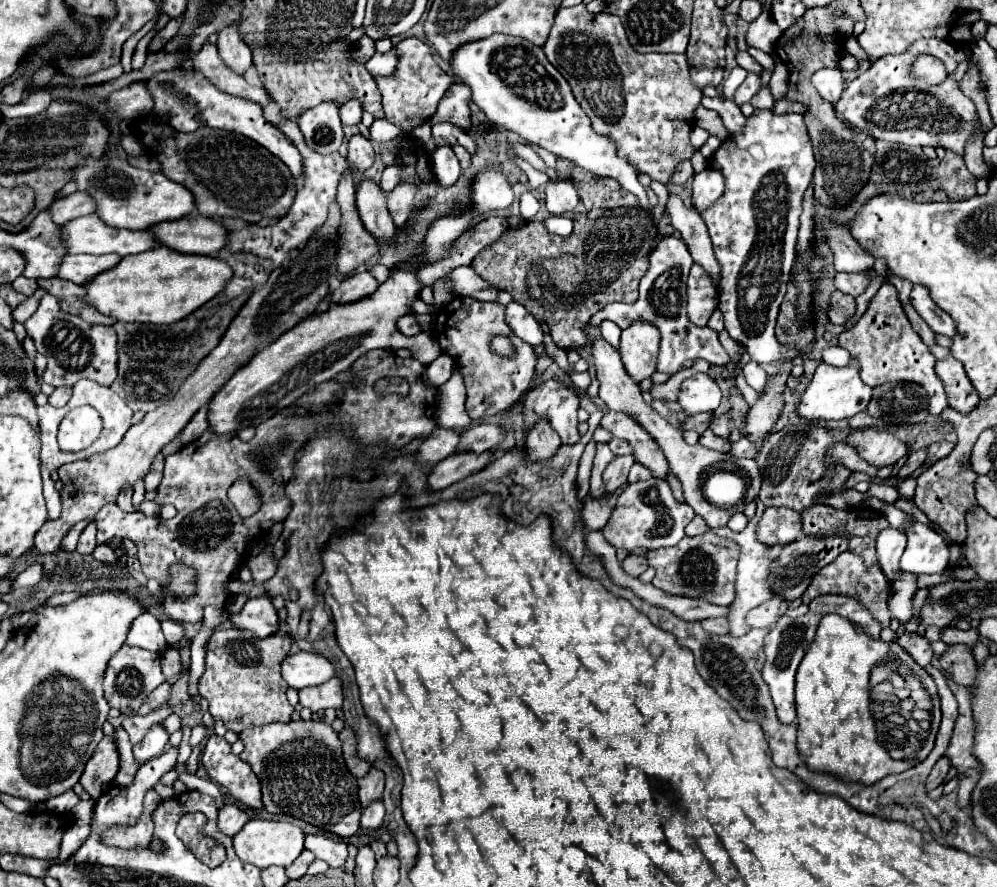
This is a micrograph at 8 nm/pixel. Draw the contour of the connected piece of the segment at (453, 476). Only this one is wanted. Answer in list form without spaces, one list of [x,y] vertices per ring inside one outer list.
[[[464,451],[464,453],[454,453],[450,457],[446,457],[444,461],[440,461],[434,471],[428,477],[428,483],[432,489],[444,489],[464,477],[468,477],[470,473],[476,473],[480,469],[484,469],[490,461],[494,461],[494,453],[492,451],[484,451],[480,455]]]

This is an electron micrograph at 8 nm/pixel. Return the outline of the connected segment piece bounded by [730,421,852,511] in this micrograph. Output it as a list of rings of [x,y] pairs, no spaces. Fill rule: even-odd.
[[[804,421],[798,425],[790,425],[776,433],[770,433],[760,449],[754,449],[754,443],[748,437],[732,443],[730,453],[738,458],[750,457],[756,459],[762,471],[762,489],[758,499],[770,507],[788,507],[794,511],[804,511],[812,507],[816,501],[824,501],[834,493],[842,493],[844,485],[850,477],[850,469],[844,465],[828,465],[828,449],[836,443],[830,429],[820,427],[814,421]],[[832,491],[832,493],[824,493]]]

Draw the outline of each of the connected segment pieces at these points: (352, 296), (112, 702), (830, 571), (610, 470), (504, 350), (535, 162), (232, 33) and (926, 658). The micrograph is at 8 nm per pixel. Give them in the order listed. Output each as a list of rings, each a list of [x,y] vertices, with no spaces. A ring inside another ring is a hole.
[[[362,271],[356,275],[350,275],[342,281],[338,291],[334,291],[334,301],[338,303],[348,303],[348,301],[358,301],[360,297],[366,297],[368,293],[376,291],[378,281],[370,271]]]
[[[124,645],[116,651],[116,655],[110,659],[110,663],[106,667],[104,695],[106,695],[106,701],[110,707],[120,709],[120,713],[124,713],[124,715],[132,715],[140,709],[140,705],[148,699],[148,695],[160,683],[164,683],[164,675],[162,675],[162,667],[160,667],[160,653]]]
[[[852,551],[840,553],[832,563],[828,563],[826,567],[822,567],[822,569],[816,573],[816,577],[814,577],[812,583],[810,583],[810,587],[804,591],[802,601],[808,605],[814,597],[826,595],[826,593],[860,597],[860,601],[864,601],[864,605],[868,605],[868,609],[872,609],[874,619],[878,619],[882,627],[888,627],[888,623],[890,623],[890,609],[888,609],[890,583],[888,583],[888,579],[884,577],[884,573],[882,573],[882,569],[880,569],[878,565],[866,567],[864,561],[862,561],[860,557],[856,557]]]
[[[624,455],[624,457],[614,457],[610,461],[610,465],[604,471],[604,485],[606,491],[612,493],[616,487],[620,487],[622,483],[626,483],[628,479],[628,471],[634,465],[634,457],[632,455]]]
[[[494,335],[492,339],[490,339],[490,349],[496,353],[496,355],[512,355],[514,353],[514,345],[512,345],[512,341],[510,341],[510,337],[506,337],[506,335]]]
[[[516,143],[514,145],[514,151],[516,151],[516,155],[520,157],[520,159],[524,159],[524,161],[528,161],[536,171],[546,171],[548,167],[546,167],[546,163],[542,161],[542,157],[532,149],[532,147],[524,147],[524,145],[520,145],[520,143]]]
[[[230,23],[228,27],[224,27],[218,33],[216,45],[218,45],[220,57],[224,59],[224,63],[230,65],[232,71],[240,75],[248,71],[248,67],[252,65],[252,53],[250,53],[250,47],[240,37],[240,25],[236,27],[234,23]]]
[[[902,633],[900,635],[900,645],[916,659],[918,665],[922,667],[928,667],[932,657],[934,657],[934,651],[930,647],[930,641],[924,637],[924,635],[918,635],[918,633]]]

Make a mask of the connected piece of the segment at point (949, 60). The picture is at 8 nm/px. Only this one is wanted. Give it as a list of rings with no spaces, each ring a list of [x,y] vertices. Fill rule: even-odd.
[[[920,39],[906,53],[886,55],[876,59],[868,71],[856,77],[842,93],[842,99],[834,105],[836,115],[852,129],[872,135],[874,139],[884,139],[902,145],[930,145],[944,147],[958,155],[964,155],[966,143],[980,125],[976,105],[960,91],[958,81],[952,77],[956,67],[966,61],[966,43],[956,43],[948,39]],[[920,55],[932,55],[944,61],[948,77],[938,85],[928,85],[926,81],[912,75],[914,61]]]

